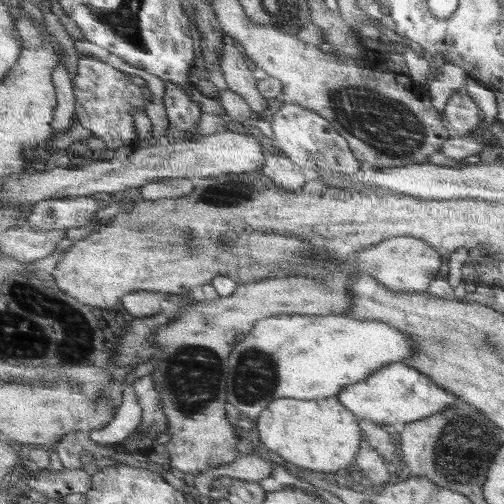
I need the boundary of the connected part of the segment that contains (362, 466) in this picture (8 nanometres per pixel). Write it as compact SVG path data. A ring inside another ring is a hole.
M364 435L361 438L361 450L358 452L353 465L355 469L361 471L363 476L366 476L376 488L389 483L390 473L386 461L370 446L370 443Z

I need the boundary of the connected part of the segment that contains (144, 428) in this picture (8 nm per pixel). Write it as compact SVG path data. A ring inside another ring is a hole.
M151 374L138 378L132 387L143 408L143 421L123 444L130 453L139 453L139 450L155 447L158 436L168 428L169 418L163 411L163 402Z

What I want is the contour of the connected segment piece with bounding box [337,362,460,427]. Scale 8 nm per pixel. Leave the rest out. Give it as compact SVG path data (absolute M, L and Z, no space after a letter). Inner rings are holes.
M393 362L378 369L367 379L344 388L337 397L358 420L365 418L378 425L391 424L398 427L425 419L460 400L453 392L440 388L429 376L404 362Z

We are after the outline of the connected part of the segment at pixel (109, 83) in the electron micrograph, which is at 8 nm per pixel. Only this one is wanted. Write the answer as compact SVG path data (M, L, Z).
M83 56L79 62L78 76L75 78L75 93L78 119L96 137L105 140L114 151L123 146L134 145L140 140L133 113L138 110L146 113L151 93L134 84L130 74L114 68L96 56Z

